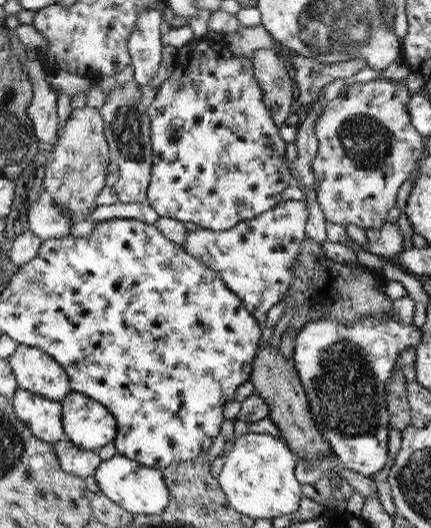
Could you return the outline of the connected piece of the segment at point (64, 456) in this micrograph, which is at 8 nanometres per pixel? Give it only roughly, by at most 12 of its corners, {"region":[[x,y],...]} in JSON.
{"region":[[71,440],[55,445],[63,468],[85,479],[103,462],[98,450]]}

